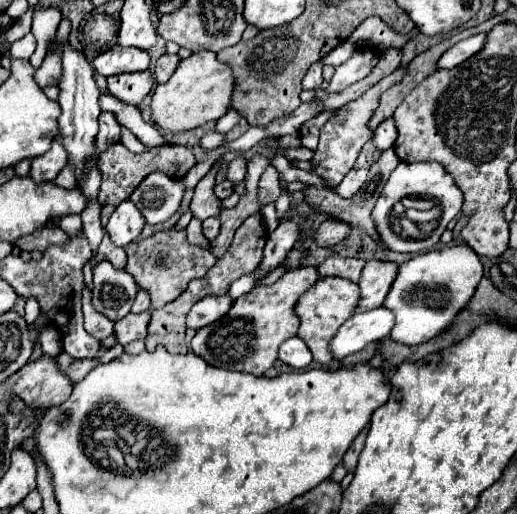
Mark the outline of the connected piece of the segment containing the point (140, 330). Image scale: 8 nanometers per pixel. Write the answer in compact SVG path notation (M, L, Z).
M130 313L128 317L116 321L114 325L114 337L120 345L128 345L134 339L144 339L148 335L148 313Z

